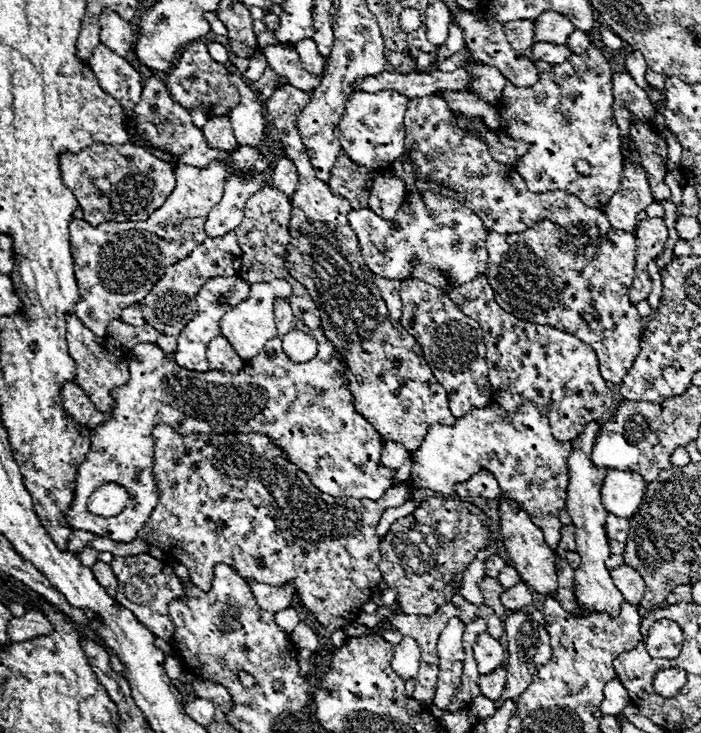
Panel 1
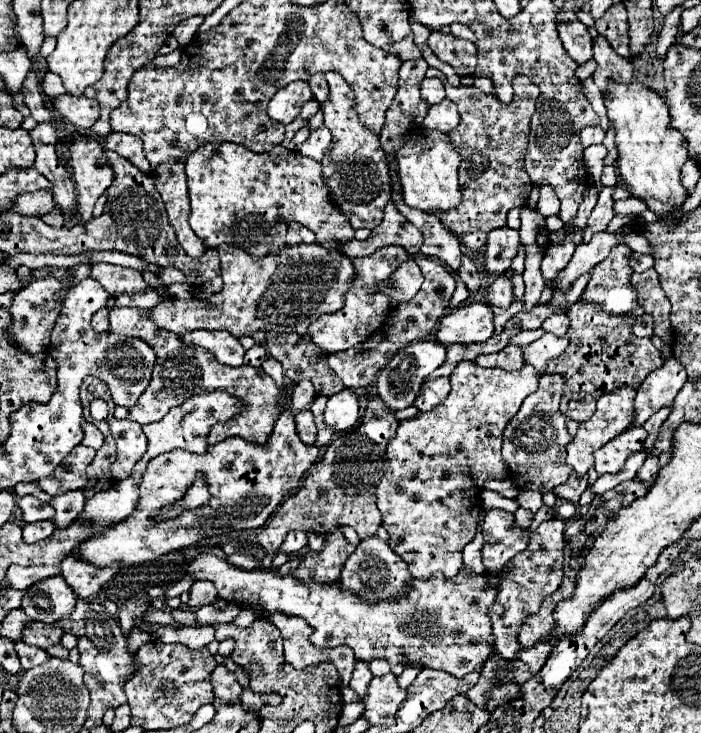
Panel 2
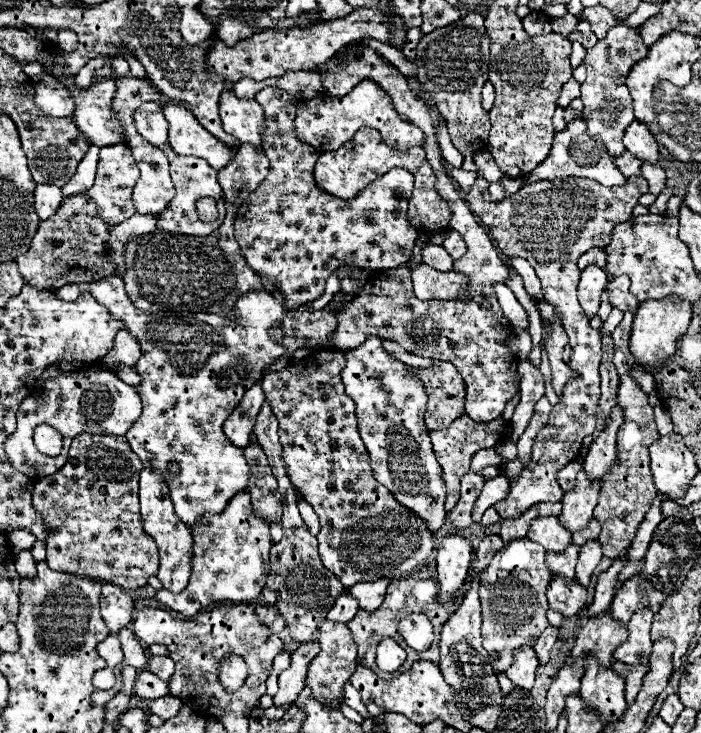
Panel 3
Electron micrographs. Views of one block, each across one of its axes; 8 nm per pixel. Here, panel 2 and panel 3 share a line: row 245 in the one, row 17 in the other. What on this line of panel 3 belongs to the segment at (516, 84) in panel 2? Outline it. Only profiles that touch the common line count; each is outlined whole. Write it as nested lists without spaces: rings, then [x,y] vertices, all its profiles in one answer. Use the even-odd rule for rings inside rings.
[[[468,12],[454,24],[424,34],[416,46],[418,80],[436,102],[438,112],[446,118],[452,144],[462,156],[486,148],[490,120],[482,108],[482,86],[488,80],[490,38],[484,28],[482,12]]]

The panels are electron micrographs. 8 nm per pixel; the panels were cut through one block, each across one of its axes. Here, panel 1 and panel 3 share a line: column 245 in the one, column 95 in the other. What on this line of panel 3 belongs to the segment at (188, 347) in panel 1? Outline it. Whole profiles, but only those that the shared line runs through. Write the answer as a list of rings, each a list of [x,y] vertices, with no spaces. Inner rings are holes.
[[[108,276],[104,280],[96,282],[76,282],[76,284],[64,284],[60,286],[54,294],[60,300],[66,302],[76,302],[80,294],[90,292],[98,304],[106,306],[110,316],[118,322],[124,324],[124,330],[128,330],[132,336],[136,336],[142,356],[138,364],[134,366],[136,372],[140,374],[140,398],[142,398],[142,414],[140,418],[132,424],[132,428],[126,432],[128,444],[132,452],[138,454],[142,464],[152,464],[152,472],[164,474],[164,482],[168,484],[170,498],[174,502],[176,514],[188,528],[196,528],[200,518],[204,514],[220,514],[236,496],[238,492],[246,490],[248,486],[248,476],[250,468],[246,464],[242,448],[236,448],[234,444],[228,444],[222,424],[224,420],[232,414],[236,404],[240,404],[244,392],[252,388],[252,384],[262,378],[262,372],[266,366],[270,366],[278,356],[282,356],[286,350],[292,354],[294,350],[302,348],[306,340],[310,340],[314,350],[334,350],[330,342],[330,334],[336,330],[336,312],[342,308],[346,302],[352,298],[346,298],[342,302],[336,302],[328,308],[306,312],[306,306],[296,308],[292,314],[286,314],[284,308],[284,298],[280,290],[266,278],[262,278],[264,288],[258,292],[248,292],[238,298],[236,302],[236,314],[232,318],[220,316],[220,314],[206,314],[206,312],[144,312],[138,310],[132,300],[128,298],[124,290],[124,282],[118,276]],[[270,328],[280,328],[284,332],[282,342],[270,342],[268,330]],[[176,460],[180,464],[180,474],[176,478],[170,478],[168,474],[168,462]]]

